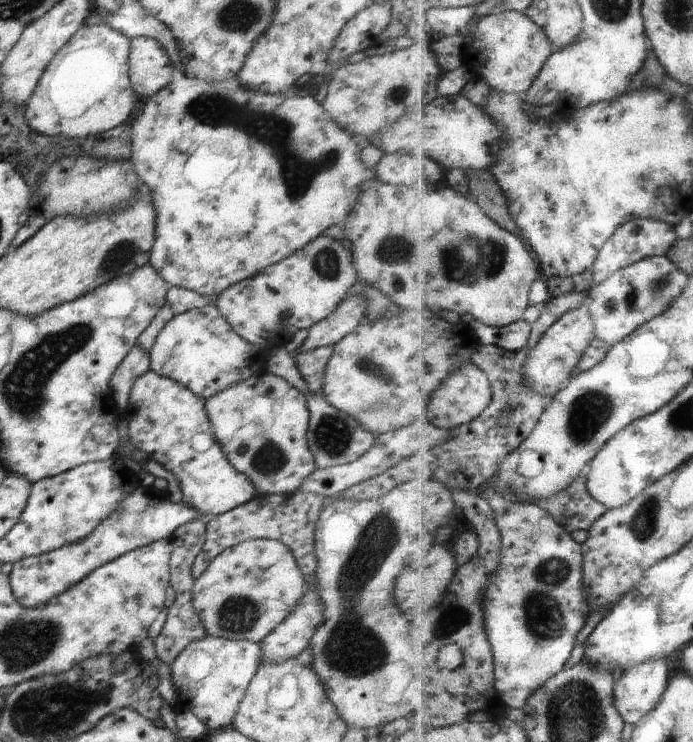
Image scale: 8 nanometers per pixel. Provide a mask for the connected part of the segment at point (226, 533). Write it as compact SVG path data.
M302 491L292 493L291 495L263 495L257 493L246 504L237 506L224 514L210 516L208 522L206 522L206 542L202 550L198 553L198 556L194 559L192 576L197 579L208 568L212 560L223 550L252 539L276 539L283 542L292 551L296 559L296 564L303 576L314 575L317 567L317 558L315 555L315 522L319 519L322 509L331 502L330 498L334 498L334 496L325 497L313 492Z

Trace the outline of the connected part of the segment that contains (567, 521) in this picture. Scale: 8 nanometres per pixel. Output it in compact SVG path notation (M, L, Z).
M588 472L574 481L564 492L553 497L535 499L534 502L553 514L571 533L579 530L591 531L599 521L598 518L609 512L609 506L600 504L590 492Z

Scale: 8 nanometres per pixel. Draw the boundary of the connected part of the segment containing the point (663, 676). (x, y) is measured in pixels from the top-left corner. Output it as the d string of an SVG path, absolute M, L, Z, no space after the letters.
M649 659L618 673L615 685L617 707L627 723L640 724L642 719L648 716L661 704L670 684L670 670L666 661Z

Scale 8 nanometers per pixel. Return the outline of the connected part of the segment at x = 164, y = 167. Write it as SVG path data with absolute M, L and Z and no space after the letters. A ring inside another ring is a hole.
M174 71L172 82L166 88L158 91L154 96L151 96L146 100L144 108L142 108L142 114L136 116L131 124L132 130L130 131L131 140L131 160L134 163L134 172L138 175L141 183L146 183L148 190L150 190L152 195L153 207L156 213L154 229L154 242L152 248L150 249L150 256L148 264L157 270L157 273L171 286L171 287L184 287L194 291L196 294L200 294L203 297L218 297L219 294L226 290L229 286L244 280L245 278L250 278L260 271L264 271L267 266L276 264L287 256L290 256L293 252L298 249L305 247L310 241L313 241L318 235L322 235L324 230L328 229L329 226L340 225L345 221L346 216L349 215L349 206L354 202L356 193L359 193L359 186L364 181L370 181L374 178L374 169L369 169L362 164L360 158L360 147L356 138L350 134L348 131L340 128L339 124L336 124L330 115L323 109L323 106L319 104L312 95L306 97L290 97L286 98L283 94L271 95L264 93L257 93L256 91L246 90L242 85L239 84L236 78L228 79L226 81L201 81L200 79L193 79L192 77L187 77L180 71Z

